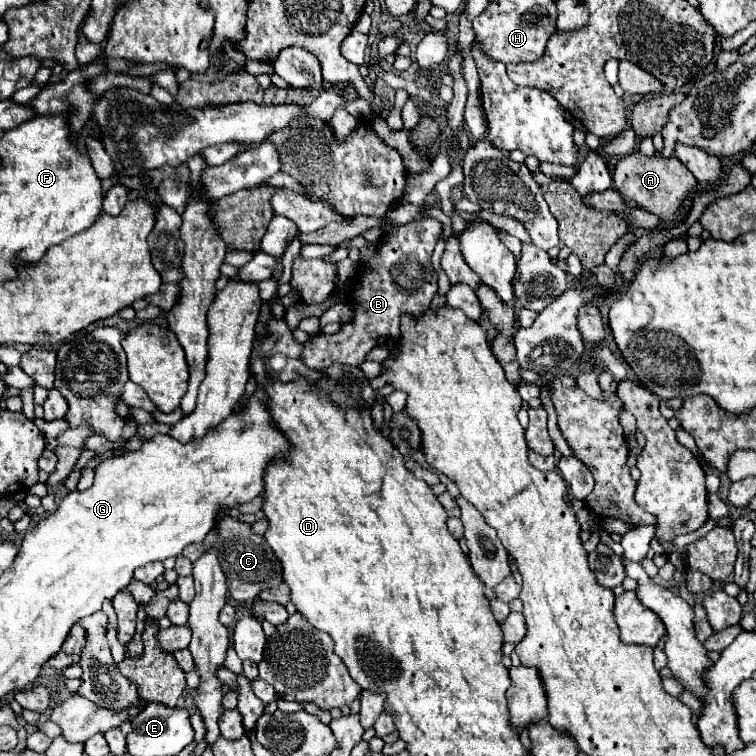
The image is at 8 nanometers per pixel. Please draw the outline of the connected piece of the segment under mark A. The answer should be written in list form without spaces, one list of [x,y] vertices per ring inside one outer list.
[[[634,151],[616,163],[612,181],[614,181],[614,187],[620,191],[620,195],[636,201],[638,207],[654,213],[656,217],[660,217],[664,221],[672,221],[680,211],[682,199],[688,197],[692,193],[692,189],[696,189],[694,175],[678,159],[662,157],[658,153],[648,157],[640,151]]]

